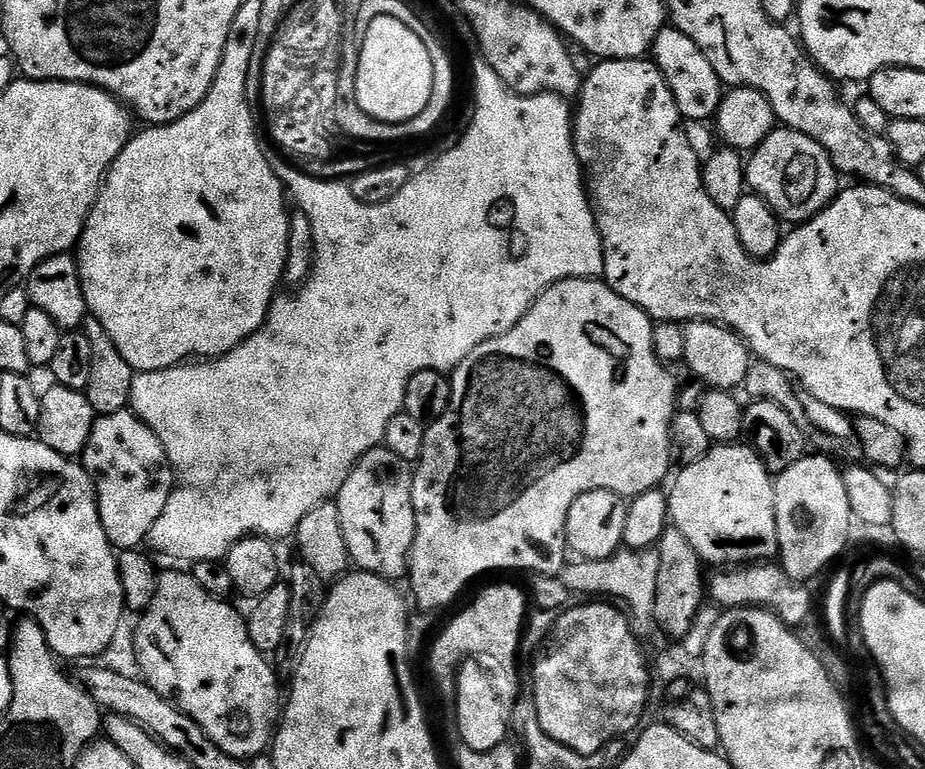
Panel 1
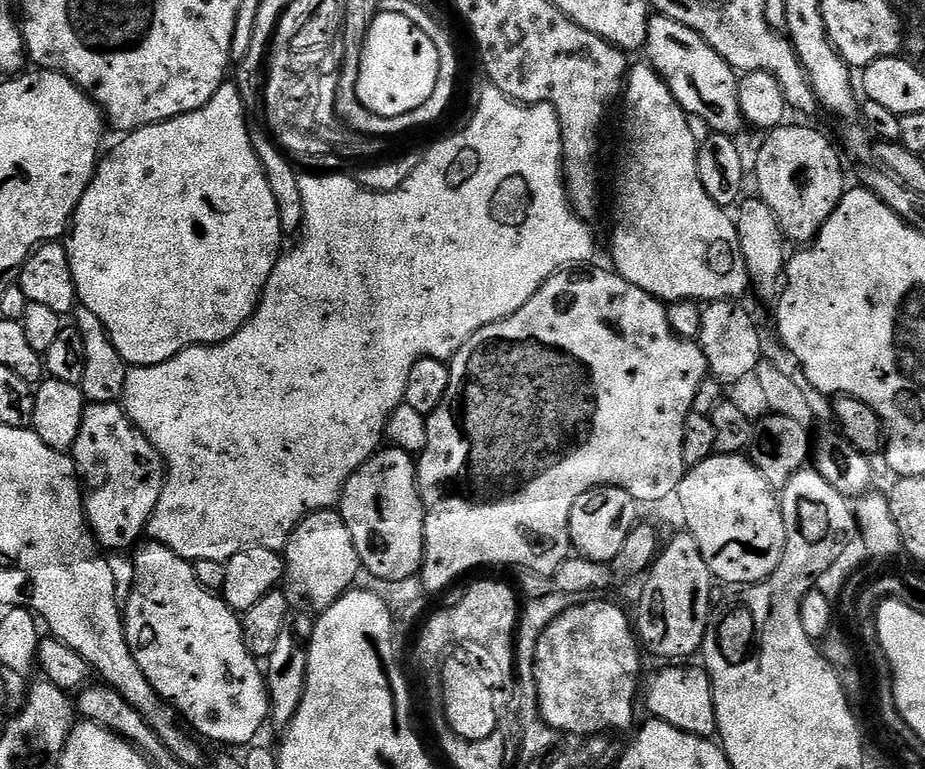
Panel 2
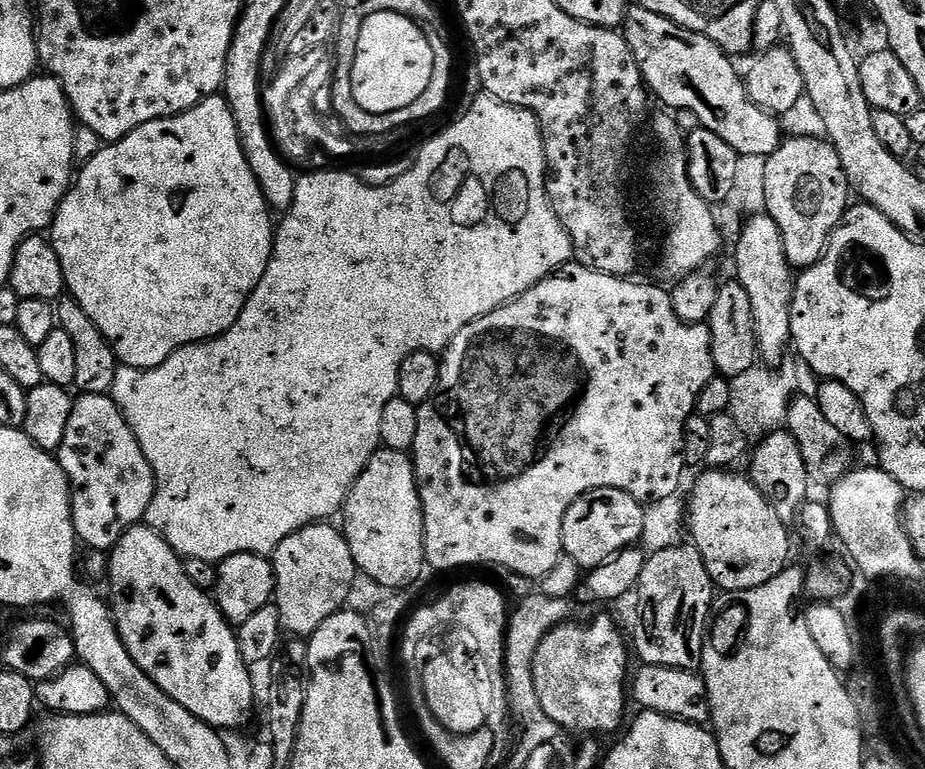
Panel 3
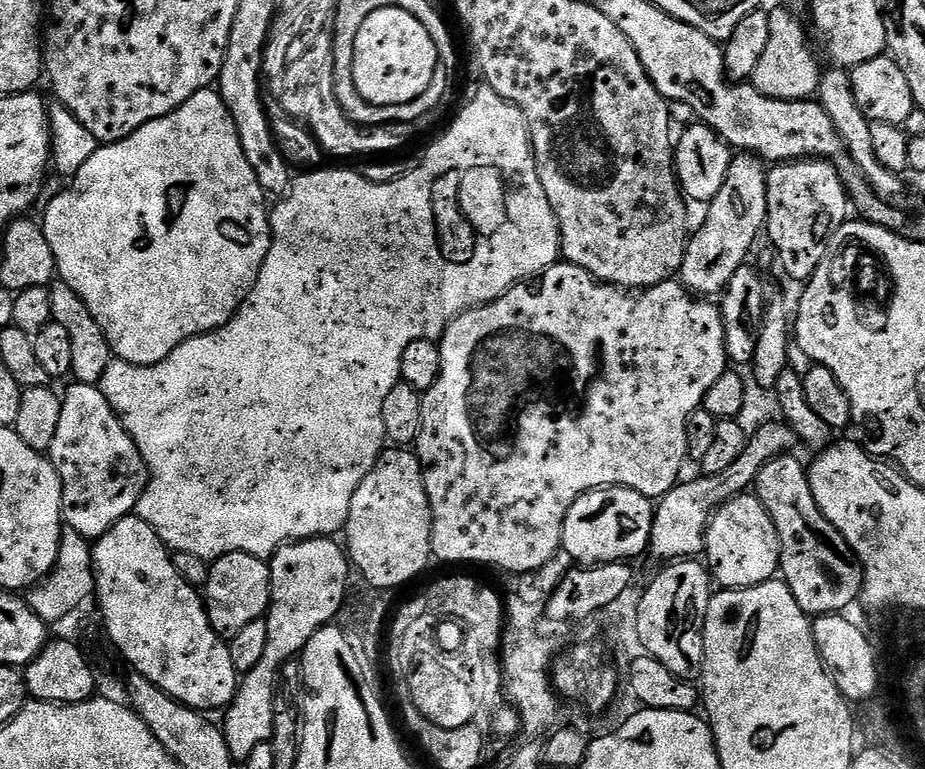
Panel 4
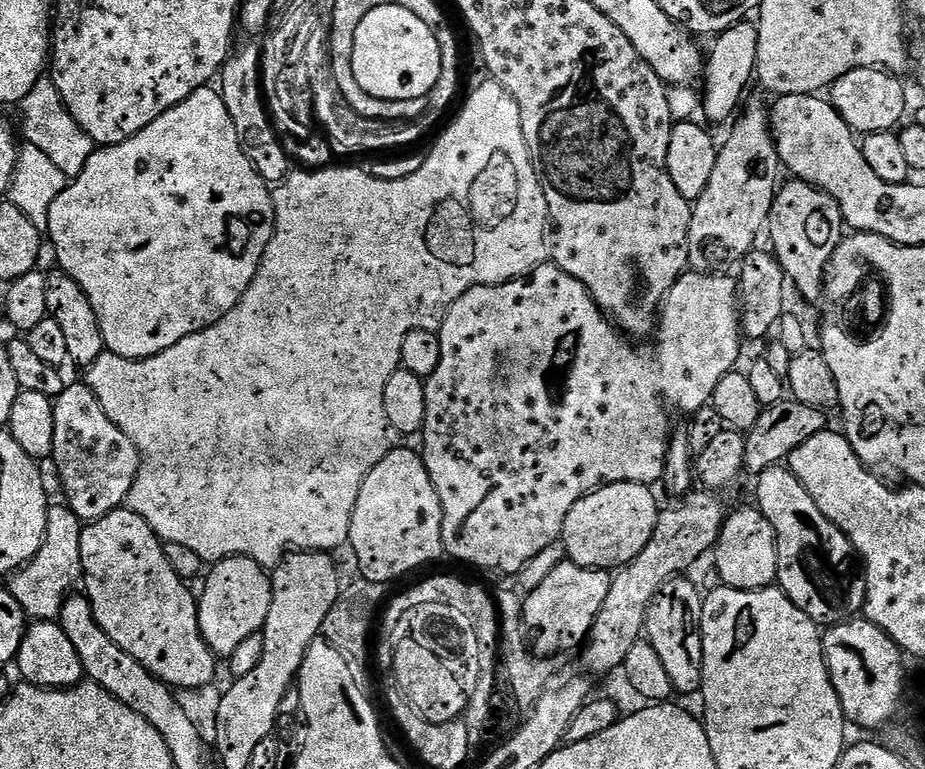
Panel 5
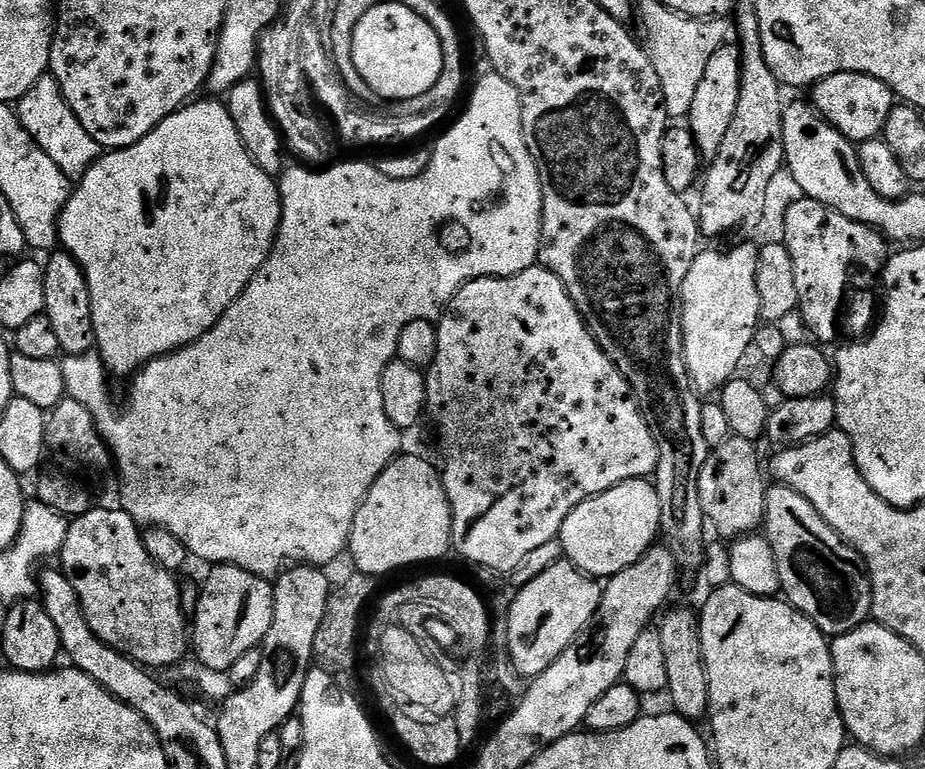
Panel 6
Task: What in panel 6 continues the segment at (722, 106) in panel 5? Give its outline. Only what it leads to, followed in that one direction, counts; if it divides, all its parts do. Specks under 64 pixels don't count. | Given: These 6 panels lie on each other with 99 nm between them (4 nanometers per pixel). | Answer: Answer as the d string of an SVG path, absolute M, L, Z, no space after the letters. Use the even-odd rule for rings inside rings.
M735 43L723 44L714 50L706 70L702 73L702 83L694 93L694 102L686 117L686 127L692 133L701 157L710 162L726 138L726 130L730 130L730 122L734 122L734 110L738 110L738 94L740 93L740 50Z

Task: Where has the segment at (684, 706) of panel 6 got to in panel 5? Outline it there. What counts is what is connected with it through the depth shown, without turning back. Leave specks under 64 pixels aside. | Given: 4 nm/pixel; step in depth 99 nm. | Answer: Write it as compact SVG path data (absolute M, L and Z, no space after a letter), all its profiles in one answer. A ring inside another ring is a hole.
M677 578L662 586L662 590L652 600L648 616L644 620L644 636L650 646L654 646L666 675L670 677L673 689L684 696L700 692L702 682L702 606L704 596L687 578Z

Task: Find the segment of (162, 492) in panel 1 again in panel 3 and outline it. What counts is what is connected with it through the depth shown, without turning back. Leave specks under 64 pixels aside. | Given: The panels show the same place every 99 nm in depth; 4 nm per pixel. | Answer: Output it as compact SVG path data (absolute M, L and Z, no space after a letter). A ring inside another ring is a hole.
M80 394L73 399L70 422L62 437L58 459L68 479L68 485L72 487L72 521L76 539L83 547L85 544L85 549L108 552L120 541L122 534L126 534L126 530L147 517L148 507L156 493L154 470L150 462L146 462L146 454L142 454L142 446L138 446L134 430L130 430L126 418L118 410L111 395Z

